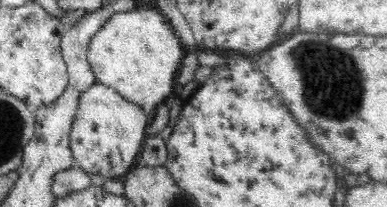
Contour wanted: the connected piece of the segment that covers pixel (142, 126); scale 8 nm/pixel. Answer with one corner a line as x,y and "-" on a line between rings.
95,82
82,95
70,130
70,150
75,164
88,174
121,179
135,165
148,136
150,117
140,105
125,100
116,89

